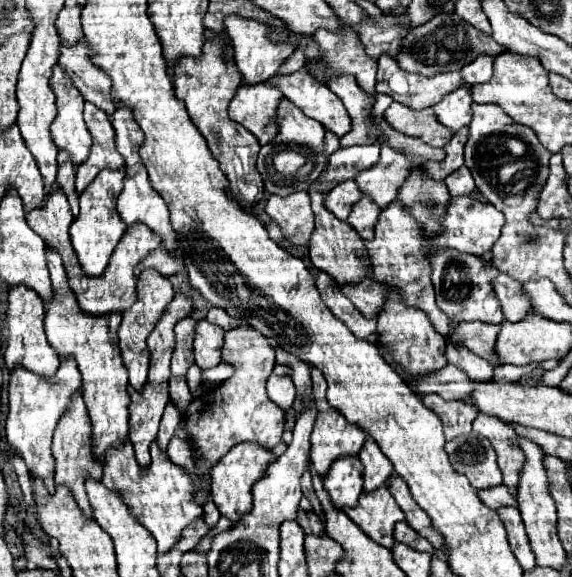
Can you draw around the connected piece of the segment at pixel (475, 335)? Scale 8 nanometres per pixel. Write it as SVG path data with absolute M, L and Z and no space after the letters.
M459 322L453 332L453 342L467 346L471 352L497 366L497 362L493 362L493 342L497 340L497 330L501 330L499 324Z

